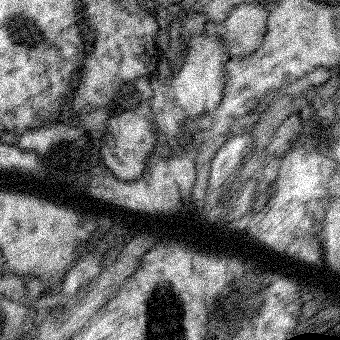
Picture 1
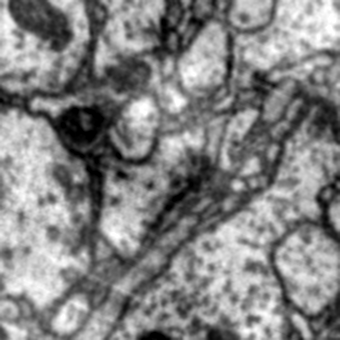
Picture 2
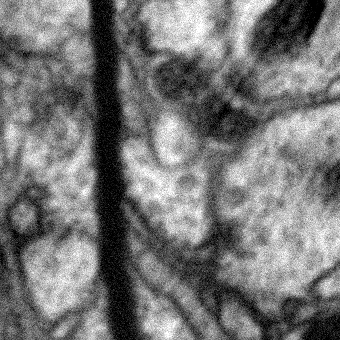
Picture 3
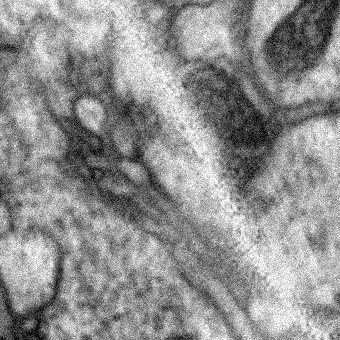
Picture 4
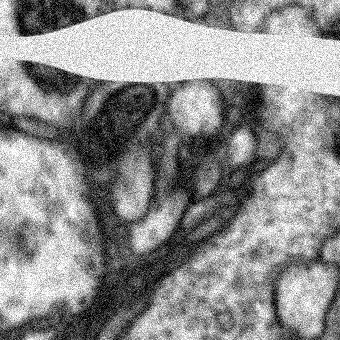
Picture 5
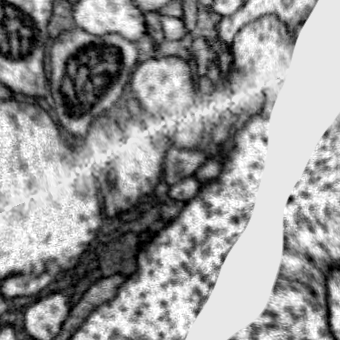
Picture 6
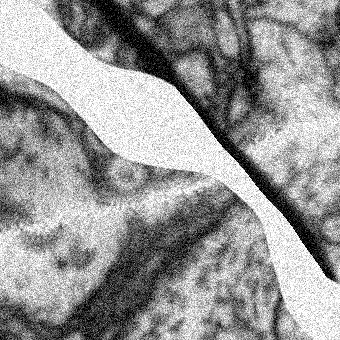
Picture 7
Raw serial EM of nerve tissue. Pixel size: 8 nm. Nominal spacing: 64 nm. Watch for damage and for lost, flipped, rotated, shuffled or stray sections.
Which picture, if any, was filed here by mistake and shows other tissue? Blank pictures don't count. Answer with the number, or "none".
none

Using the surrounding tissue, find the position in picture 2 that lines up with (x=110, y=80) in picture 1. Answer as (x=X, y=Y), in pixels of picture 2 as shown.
(x=117, y=56)

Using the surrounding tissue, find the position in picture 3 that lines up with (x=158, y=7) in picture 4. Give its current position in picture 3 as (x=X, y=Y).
(x=120, y=0)

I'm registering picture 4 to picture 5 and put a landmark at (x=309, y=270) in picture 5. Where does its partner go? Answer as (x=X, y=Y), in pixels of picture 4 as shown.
(x=23, y=246)

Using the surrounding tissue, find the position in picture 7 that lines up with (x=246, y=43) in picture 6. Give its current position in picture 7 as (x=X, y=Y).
(x=262, y=38)

